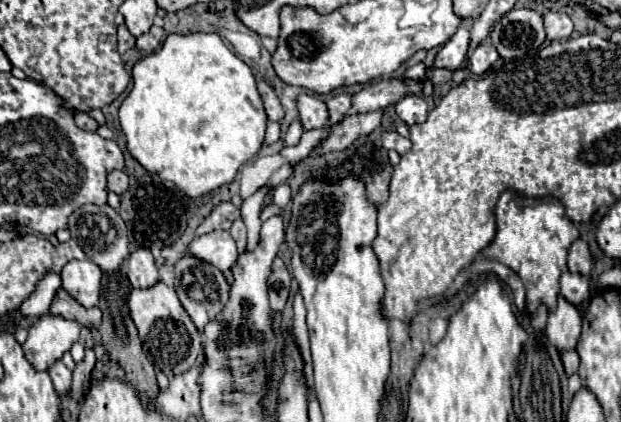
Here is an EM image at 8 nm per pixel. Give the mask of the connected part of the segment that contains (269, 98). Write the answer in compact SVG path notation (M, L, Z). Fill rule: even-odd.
M263 79L257 81L257 91L263 99L263 107L265 107L265 113L271 121L281 121L283 119L283 107L275 95L275 91L271 89L271 85L267 85Z

